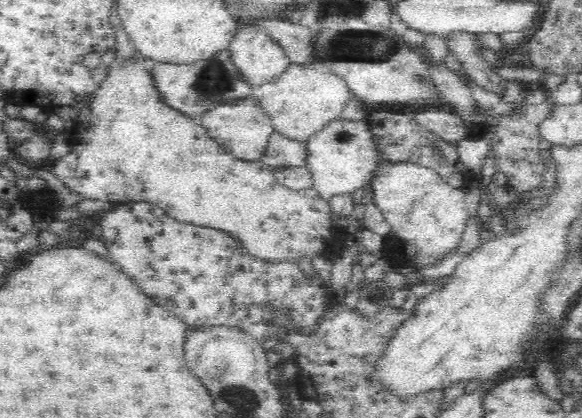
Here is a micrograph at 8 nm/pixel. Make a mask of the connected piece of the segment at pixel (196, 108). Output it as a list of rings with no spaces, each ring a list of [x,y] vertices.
[[[219,50],[213,58],[195,60],[193,64],[159,64],[153,68],[153,76],[163,101],[187,116],[199,116],[205,113],[205,110],[223,104],[223,100],[230,103],[254,97],[255,86],[243,80],[241,71],[233,64],[229,50]]]

